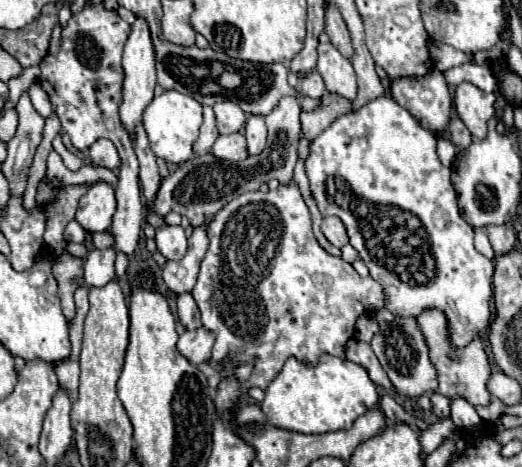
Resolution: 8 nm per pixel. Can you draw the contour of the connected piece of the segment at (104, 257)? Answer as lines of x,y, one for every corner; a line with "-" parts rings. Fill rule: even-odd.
94,249
84,263
84,281
90,287
104,287
114,279
114,249

